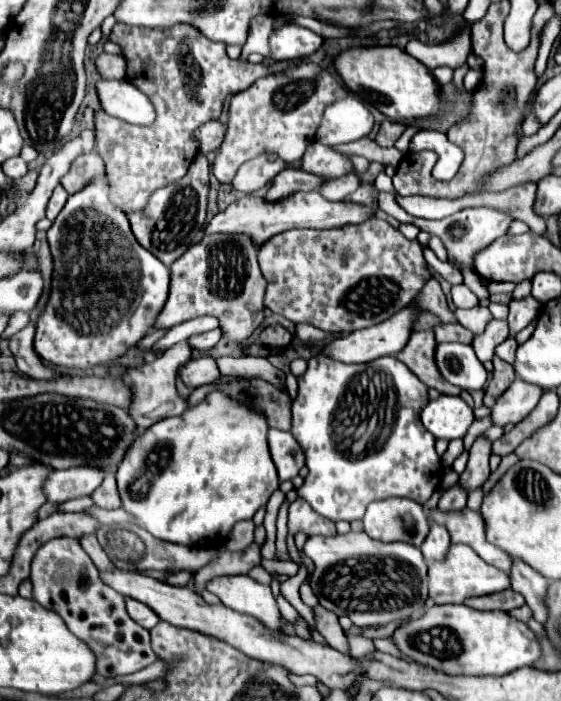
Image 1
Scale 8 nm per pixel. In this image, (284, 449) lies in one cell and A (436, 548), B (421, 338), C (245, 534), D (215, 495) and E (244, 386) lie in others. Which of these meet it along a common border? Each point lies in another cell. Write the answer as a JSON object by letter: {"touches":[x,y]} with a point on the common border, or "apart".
{"A":"apart","B":"apart","C":"apart","D":{"touches":[271,456]},"E":{"touches":[279,429]}}

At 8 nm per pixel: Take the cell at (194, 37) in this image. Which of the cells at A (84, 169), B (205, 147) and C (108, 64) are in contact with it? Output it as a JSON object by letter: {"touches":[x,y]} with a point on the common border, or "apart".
{"A":{"touches":[101,159]},"B":{"touches":[195,129]},"C":{"touches":[127,66]}}

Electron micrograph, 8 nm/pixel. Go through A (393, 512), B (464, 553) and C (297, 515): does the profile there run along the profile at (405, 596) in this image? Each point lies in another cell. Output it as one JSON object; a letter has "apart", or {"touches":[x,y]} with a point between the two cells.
{"A":{"touches":[388,542]},"B":{"touches":[427,578]},"C":{"touches":[322,534]}}

